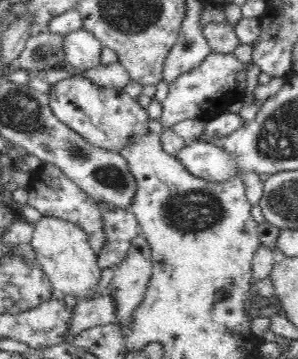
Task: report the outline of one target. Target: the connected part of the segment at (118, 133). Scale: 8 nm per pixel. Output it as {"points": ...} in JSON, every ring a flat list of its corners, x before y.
{"points":[[75,73,49,88,49,105,60,122,80,133,88,143,104,150,120,153,132,136,150,132,148,111,137,99,130,97,124,89,104,88]]}

